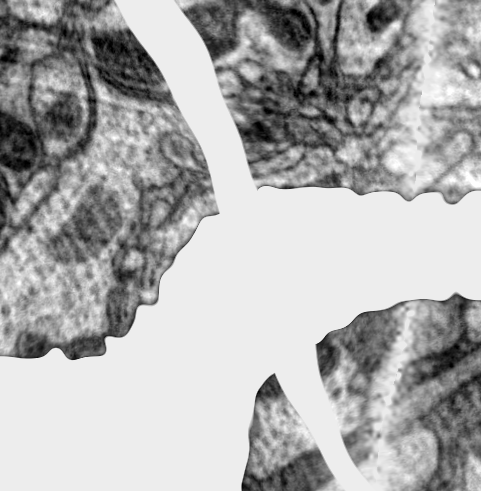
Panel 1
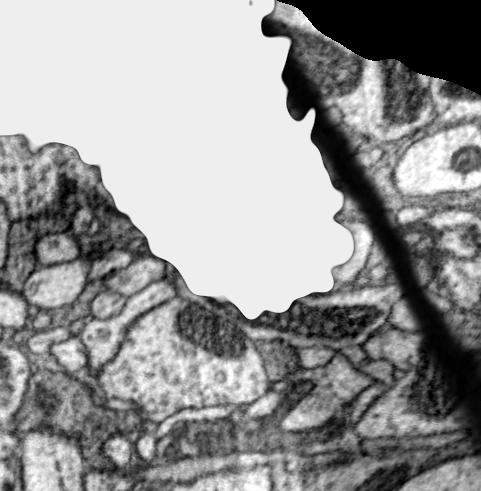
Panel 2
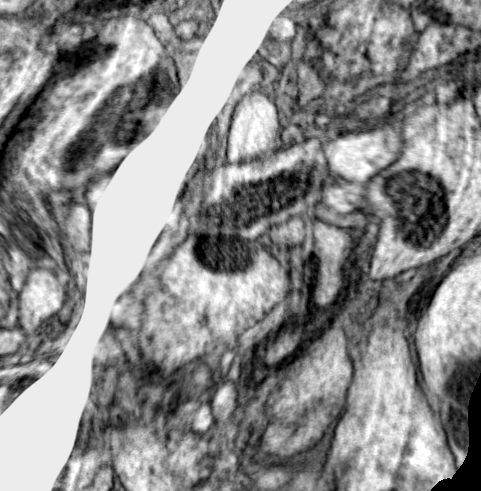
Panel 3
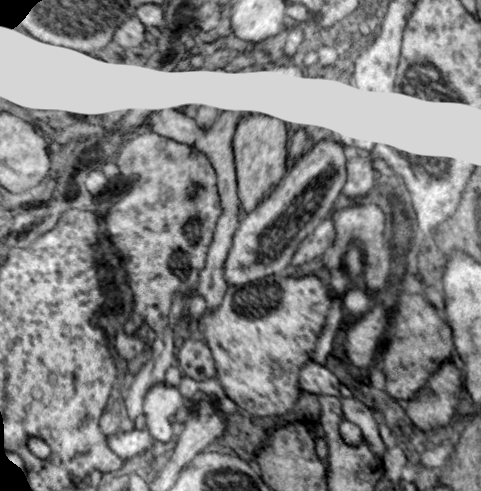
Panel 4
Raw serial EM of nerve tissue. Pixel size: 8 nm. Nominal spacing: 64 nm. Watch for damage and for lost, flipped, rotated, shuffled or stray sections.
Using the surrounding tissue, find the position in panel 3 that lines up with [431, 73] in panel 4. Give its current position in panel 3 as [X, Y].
[433, 184]

